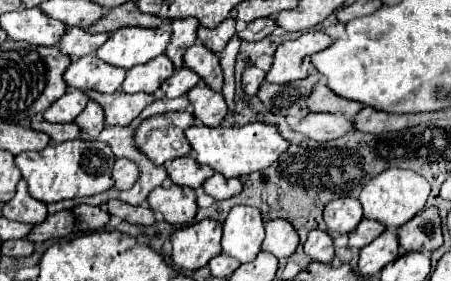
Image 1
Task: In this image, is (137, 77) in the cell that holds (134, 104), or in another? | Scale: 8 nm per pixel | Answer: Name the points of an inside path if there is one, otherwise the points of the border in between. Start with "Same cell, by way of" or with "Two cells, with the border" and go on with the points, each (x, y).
Two cells, with the border (121, 90), (125, 91), (128, 95), (135, 95), (136, 93), (141, 92), (157, 95)

